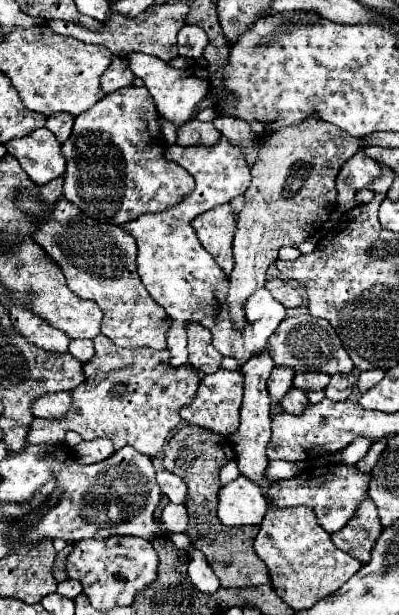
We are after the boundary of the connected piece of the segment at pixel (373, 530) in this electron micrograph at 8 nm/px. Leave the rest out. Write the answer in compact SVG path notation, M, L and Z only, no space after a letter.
M367 497L361 505L359 511L355 513L355 517L337 533L331 535L333 543L349 553L351 557L355 557L361 563L367 563L371 557L371 547L375 543L375 539L381 533L381 521L377 517L377 507L375 503Z

